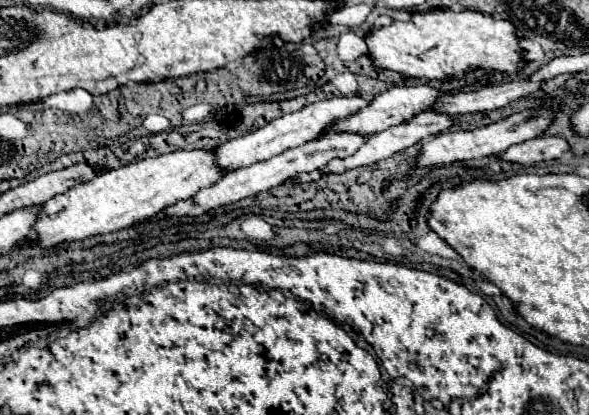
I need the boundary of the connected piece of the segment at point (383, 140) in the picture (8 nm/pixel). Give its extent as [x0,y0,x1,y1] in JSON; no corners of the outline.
[291,109,455,183]

